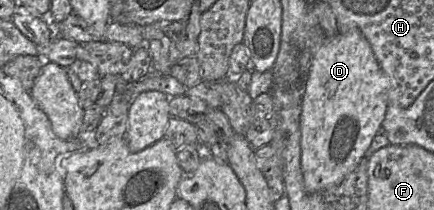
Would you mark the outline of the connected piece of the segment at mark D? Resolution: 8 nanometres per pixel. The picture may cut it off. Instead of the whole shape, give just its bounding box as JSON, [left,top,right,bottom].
[301,29,388,193]

